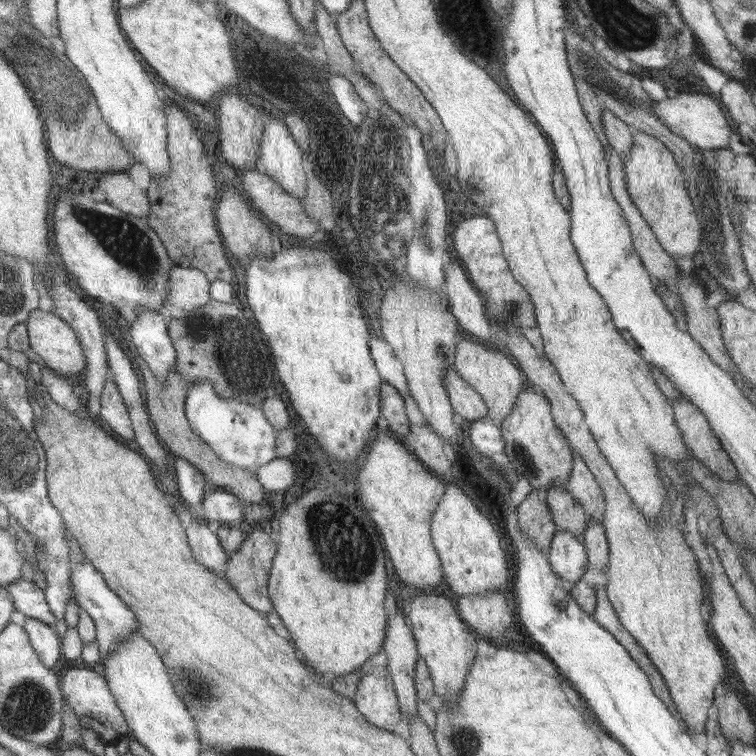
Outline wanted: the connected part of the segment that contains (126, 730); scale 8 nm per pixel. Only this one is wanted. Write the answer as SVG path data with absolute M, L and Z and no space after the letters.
M71 668L65 672L63 682L61 682L63 694L65 694L65 702L71 704L71 708L77 712L79 720L81 720L81 728L93 730L105 744L117 744L121 738L131 734L131 726L129 720L125 716L125 712L121 710L117 696L113 694L107 676L99 670L99 668Z

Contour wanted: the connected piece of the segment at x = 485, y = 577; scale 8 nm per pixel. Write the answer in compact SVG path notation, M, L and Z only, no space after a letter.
M449 484L433 516L433 538L445 568L445 580L459 598L475 594L487 596L509 584L509 560L495 524L457 484Z

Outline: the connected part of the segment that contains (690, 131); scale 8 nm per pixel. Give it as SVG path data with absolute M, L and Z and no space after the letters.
M679 94L675 98L653 102L653 112L665 128L669 128L675 136L683 138L689 146L695 146L695 150L727 150L727 138L733 134L733 128L725 118L727 112L721 110L715 98L709 98L705 94Z

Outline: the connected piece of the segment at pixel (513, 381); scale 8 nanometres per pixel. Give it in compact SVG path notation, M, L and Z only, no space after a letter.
M461 340L461 344L457 346L455 370L483 396L483 400L489 406L491 416L497 414L499 420L503 420L503 422L509 418L509 414L515 412L517 400L525 392L525 382L523 382L523 374L521 374L523 368L515 360L509 360L509 356L505 352L493 352L485 344L475 342L475 340L473 342Z

